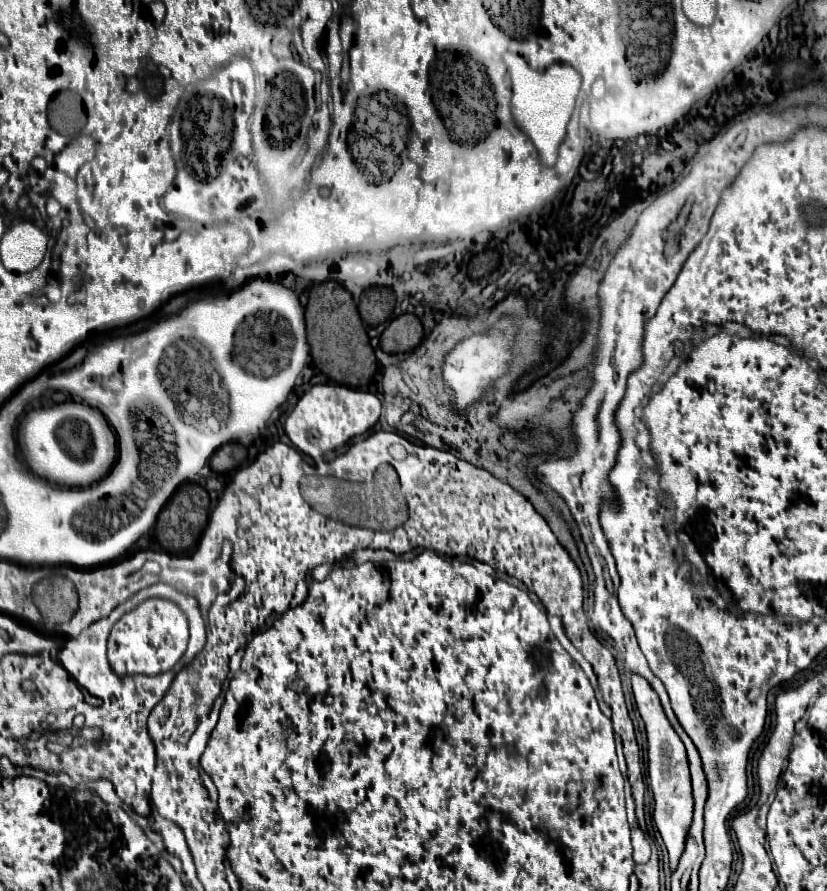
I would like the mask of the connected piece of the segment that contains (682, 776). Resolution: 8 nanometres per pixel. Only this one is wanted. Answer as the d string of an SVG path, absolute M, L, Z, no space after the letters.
M632 675L632 689L636 697L638 711L646 723L646 737L648 737L648 785L654 793L654 821L664 839L664 845L670 855L670 869L676 871L680 857L686 847L686 837L692 825L694 813L694 795L692 795L692 781L688 769L688 755L686 747L672 729L670 721L664 715L660 699L656 691L648 685L648 681L640 675Z

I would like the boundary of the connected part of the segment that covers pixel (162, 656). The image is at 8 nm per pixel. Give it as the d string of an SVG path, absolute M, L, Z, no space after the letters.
M148 599L134 611L126 613L108 639L108 661L116 675L160 675L170 671L186 651L188 621L184 613L168 599Z

